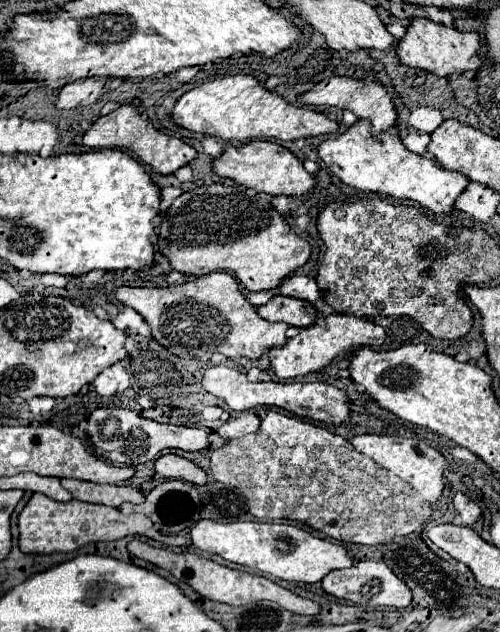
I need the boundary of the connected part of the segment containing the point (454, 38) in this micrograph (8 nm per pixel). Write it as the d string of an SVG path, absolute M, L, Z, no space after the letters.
M413 19L407 27L405 37L397 45L397 55L401 63L417 69L425 69L439 77L449 77L451 73L465 73L469 69L477 71L481 67L479 59L479 35L461 33L455 27L445 27L431 19Z

